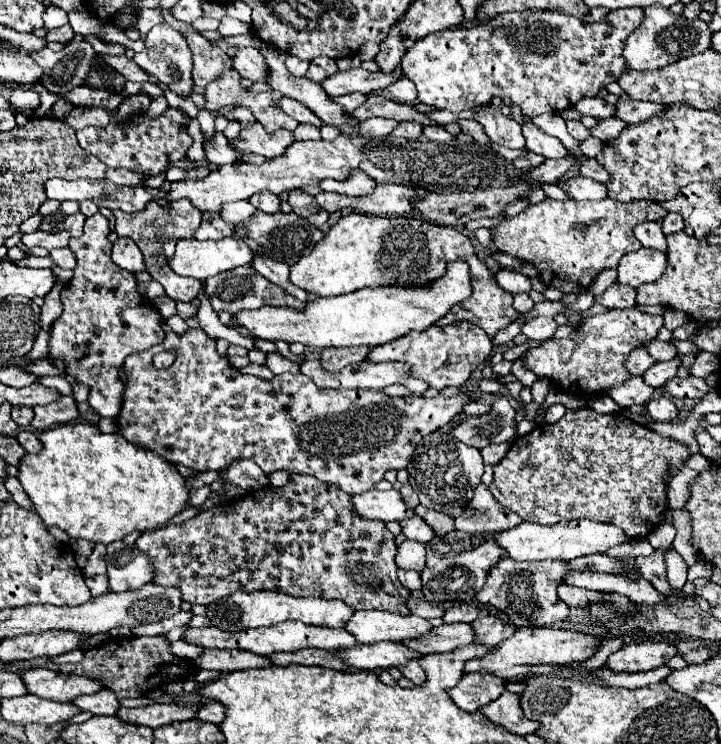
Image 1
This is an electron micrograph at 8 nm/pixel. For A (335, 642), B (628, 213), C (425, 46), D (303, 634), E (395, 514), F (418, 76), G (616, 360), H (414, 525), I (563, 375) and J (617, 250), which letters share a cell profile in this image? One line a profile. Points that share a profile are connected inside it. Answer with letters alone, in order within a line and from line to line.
A D
B J
C F
E
G I
H

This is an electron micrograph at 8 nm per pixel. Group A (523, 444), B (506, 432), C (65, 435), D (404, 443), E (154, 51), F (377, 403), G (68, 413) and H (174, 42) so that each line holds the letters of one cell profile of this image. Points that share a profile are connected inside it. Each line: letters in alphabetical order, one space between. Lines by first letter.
A
B
C
D F
E H
G

